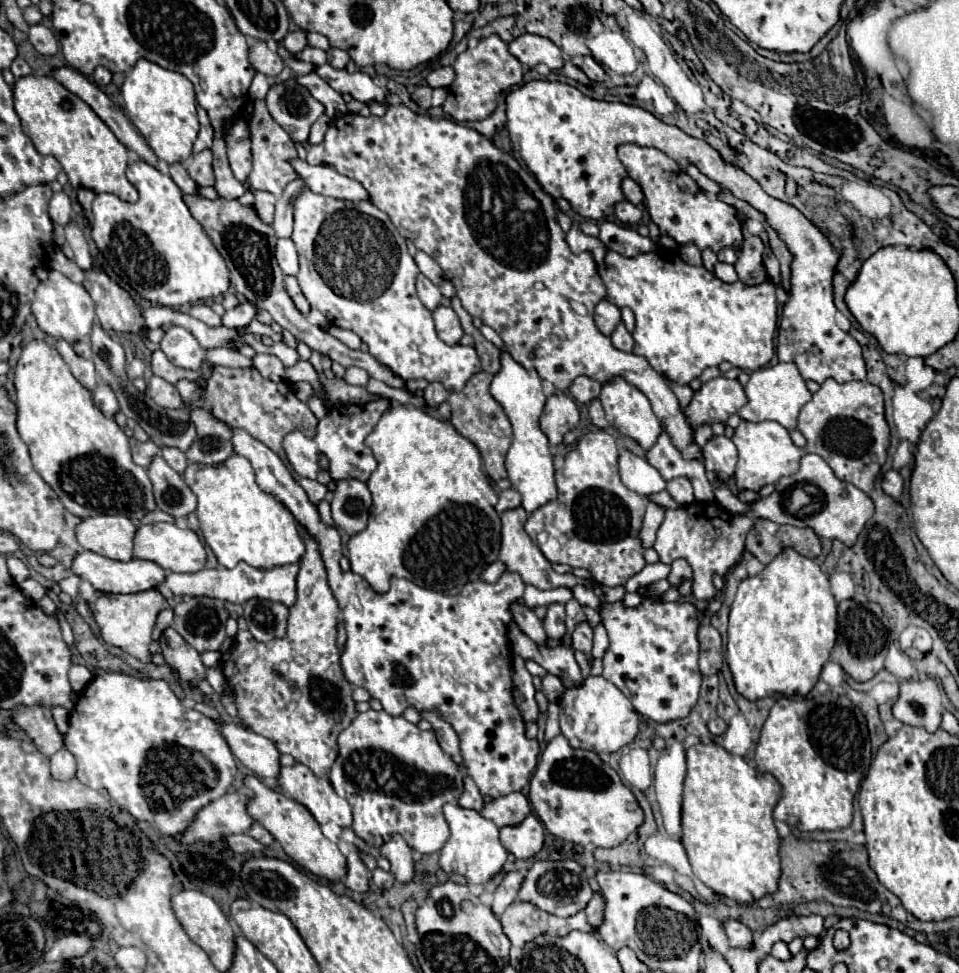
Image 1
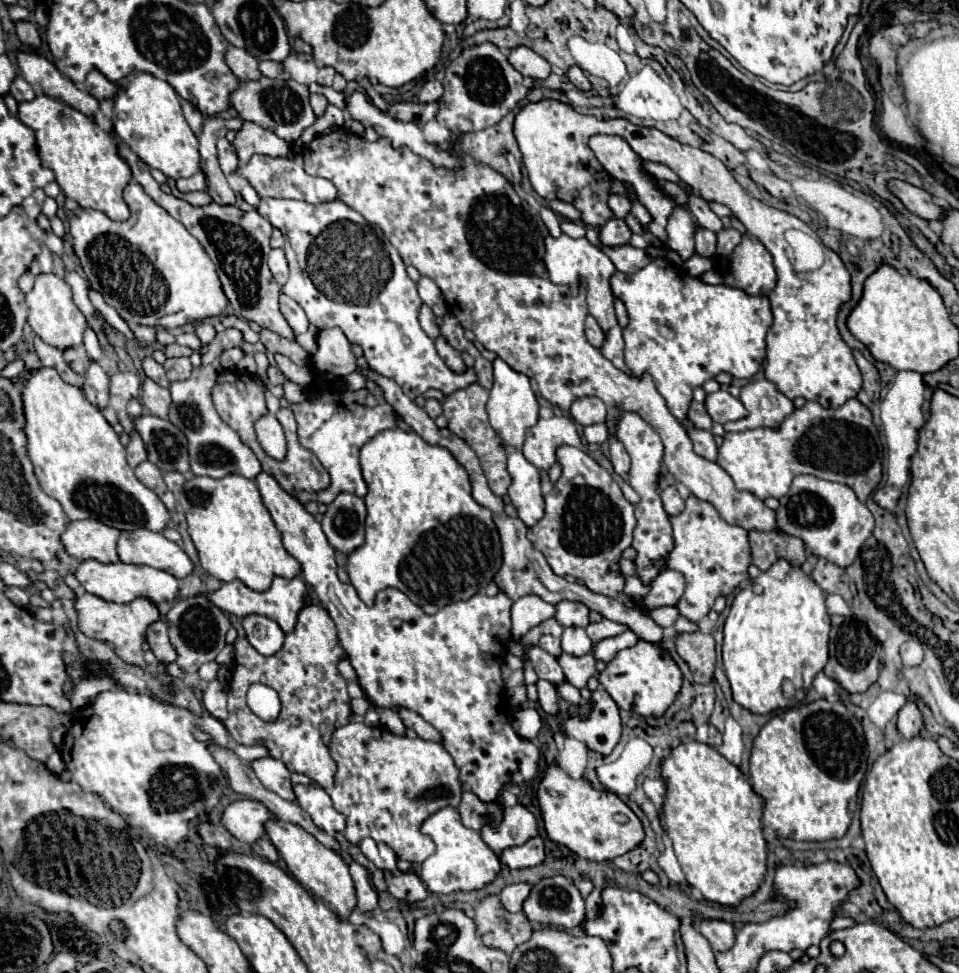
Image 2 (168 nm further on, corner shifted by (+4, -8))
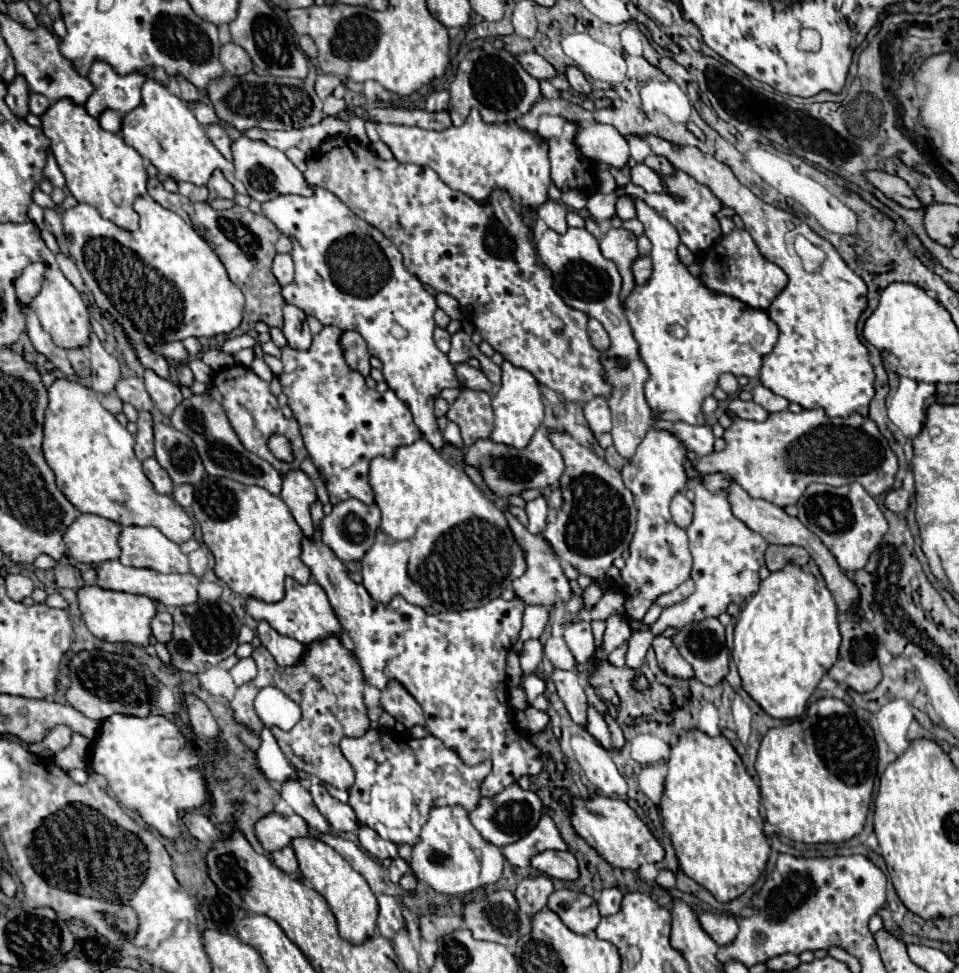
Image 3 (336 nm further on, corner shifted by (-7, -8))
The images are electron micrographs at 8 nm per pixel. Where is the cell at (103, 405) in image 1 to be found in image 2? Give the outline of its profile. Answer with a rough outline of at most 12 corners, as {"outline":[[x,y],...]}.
{"outline":[[95,360],[87,366],[83,392],[99,410],[109,402],[109,378]]}

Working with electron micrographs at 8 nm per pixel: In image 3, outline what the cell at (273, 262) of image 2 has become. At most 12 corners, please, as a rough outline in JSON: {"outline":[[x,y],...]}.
{"outline":[[276,254],[272,272],[282,286],[294,280],[290,254]]}

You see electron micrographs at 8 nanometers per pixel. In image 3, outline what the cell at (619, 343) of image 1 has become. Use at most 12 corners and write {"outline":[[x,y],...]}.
{"outline":[[586,228],[536,244],[564,302],[612,346],[614,448],[630,460],[652,426],[648,370],[618,300],[622,278]]}

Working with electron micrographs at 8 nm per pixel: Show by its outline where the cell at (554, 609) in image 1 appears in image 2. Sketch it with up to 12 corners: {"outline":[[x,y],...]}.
{"outline":[[543,636],[539,648],[549,652],[551,656],[561,654],[559,638]]}

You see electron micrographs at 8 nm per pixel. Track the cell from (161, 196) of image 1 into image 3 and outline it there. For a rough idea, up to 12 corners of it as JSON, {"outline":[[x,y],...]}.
{"outline":[[150,196],[134,232],[90,204],[62,224],[96,304],[142,340],[228,334],[244,294]]}

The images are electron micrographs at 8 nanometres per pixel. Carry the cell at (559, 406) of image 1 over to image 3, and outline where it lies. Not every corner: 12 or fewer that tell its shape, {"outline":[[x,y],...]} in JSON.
{"outline":[[540,426],[524,450],[494,440],[466,448],[500,496],[556,486],[564,460]]}

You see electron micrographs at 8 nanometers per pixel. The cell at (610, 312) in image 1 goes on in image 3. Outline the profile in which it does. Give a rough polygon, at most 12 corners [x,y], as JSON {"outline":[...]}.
{"outline":[[590,318],[588,332],[596,350],[610,348],[610,338],[598,320]]}

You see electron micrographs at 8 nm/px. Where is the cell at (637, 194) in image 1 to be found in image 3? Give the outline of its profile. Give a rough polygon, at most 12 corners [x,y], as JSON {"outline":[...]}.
{"outline":[[628,196],[618,198],[616,216],[636,218],[636,208]]}

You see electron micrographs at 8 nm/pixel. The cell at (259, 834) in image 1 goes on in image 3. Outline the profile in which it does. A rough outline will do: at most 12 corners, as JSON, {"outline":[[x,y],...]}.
{"outline":[[290,846],[272,852],[274,864],[292,874],[298,870]]}

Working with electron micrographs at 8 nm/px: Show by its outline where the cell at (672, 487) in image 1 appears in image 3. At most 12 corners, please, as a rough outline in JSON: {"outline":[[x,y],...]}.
{"outline":[[684,492],[672,498],[670,512],[680,528],[692,522],[692,502]]}

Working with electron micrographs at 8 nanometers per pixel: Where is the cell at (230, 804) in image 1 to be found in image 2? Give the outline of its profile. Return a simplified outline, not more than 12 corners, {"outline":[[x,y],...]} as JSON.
{"outline":[[257,800],[231,802],[223,826],[241,842],[265,836],[269,810]]}

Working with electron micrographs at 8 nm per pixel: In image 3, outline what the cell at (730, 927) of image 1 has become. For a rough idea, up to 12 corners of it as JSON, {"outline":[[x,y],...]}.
{"outline":[[704,912],[702,928],[718,944],[732,944],[738,934],[734,916]]}

